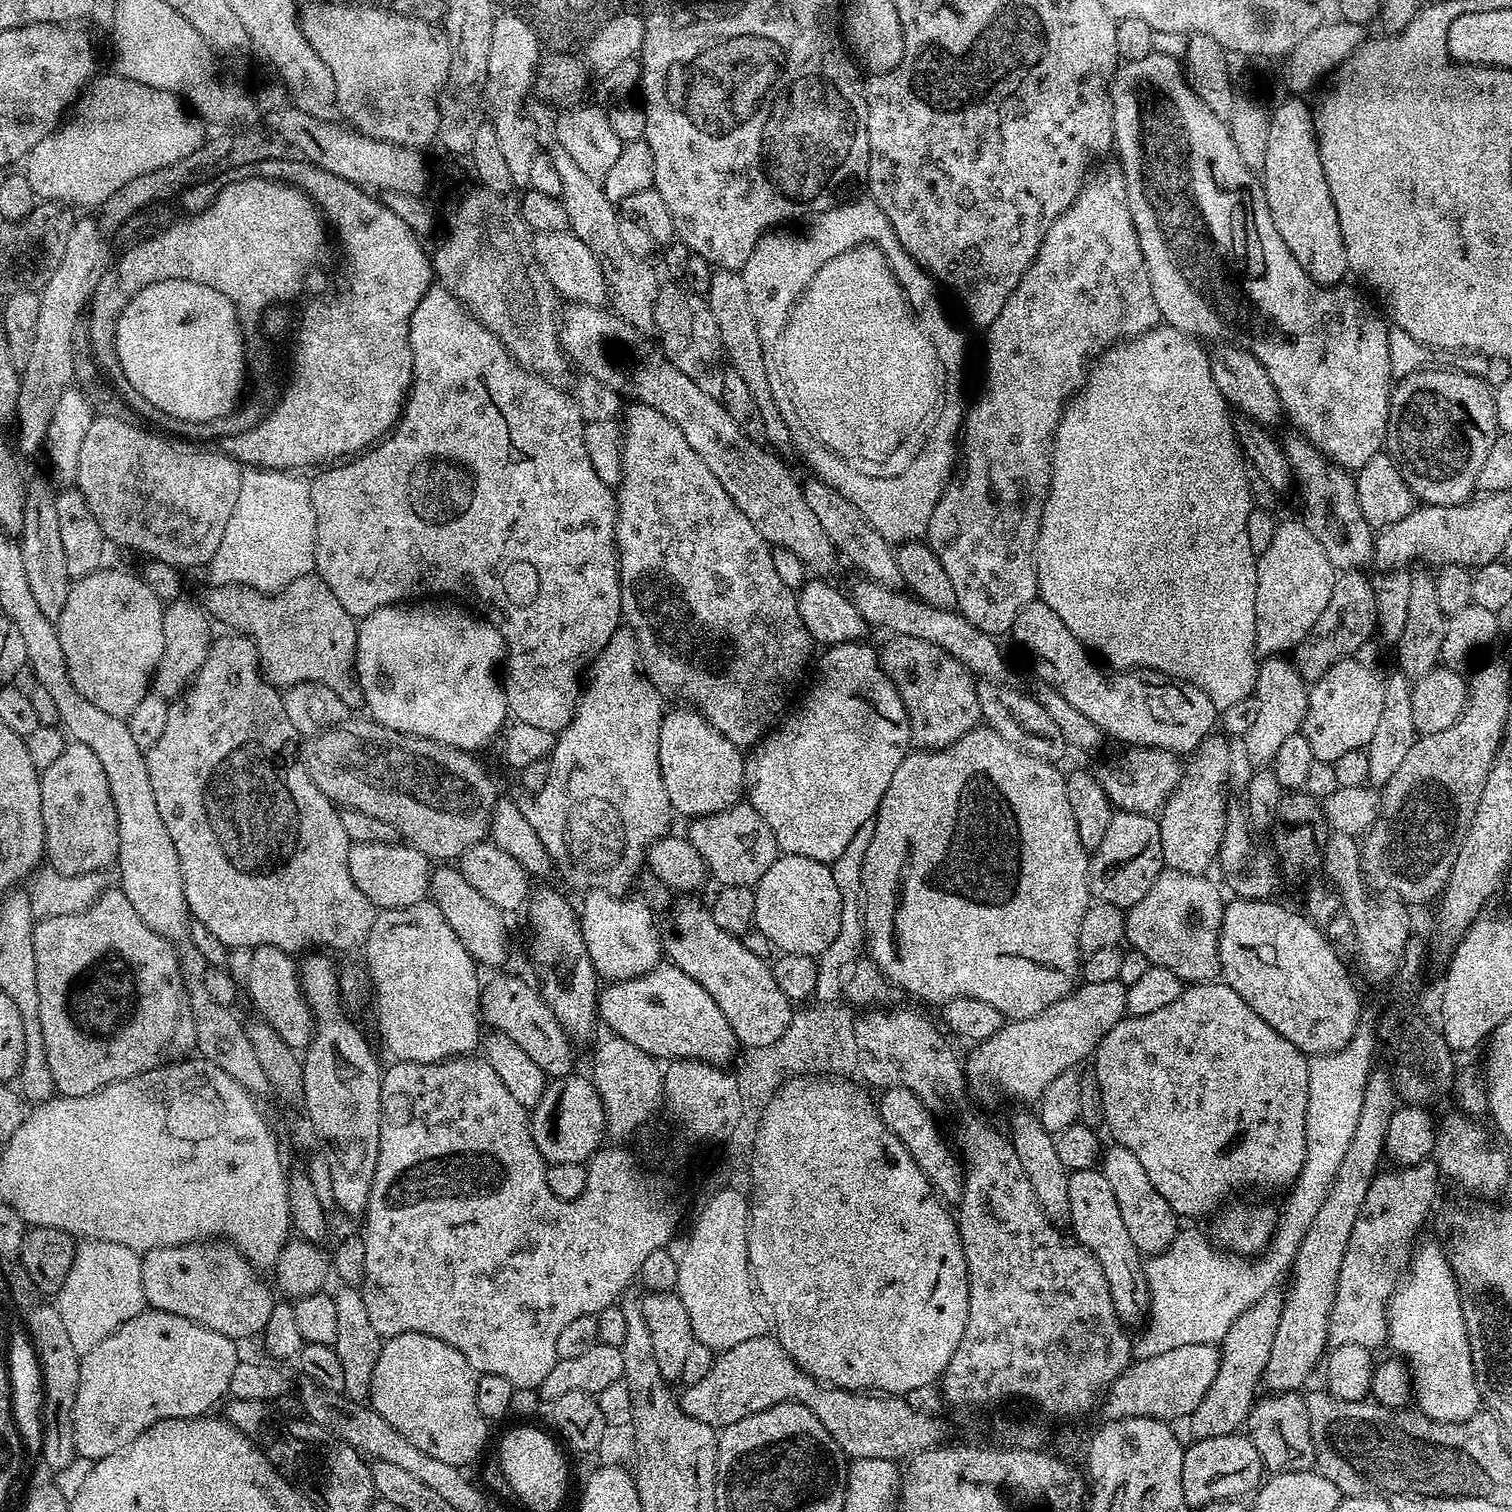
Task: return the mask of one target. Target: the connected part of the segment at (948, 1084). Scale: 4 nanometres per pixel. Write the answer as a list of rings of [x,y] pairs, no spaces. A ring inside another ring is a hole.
[[[912,1008],[872,1011],[876,1010],[865,1011],[868,1012],[865,1016],[857,1015],[854,1020],[859,1079],[865,1085],[873,1084],[876,1090],[908,1088],[933,1114],[960,1109],[970,1084],[961,1057],[959,1060],[955,1050],[948,1045],[949,1037]]]

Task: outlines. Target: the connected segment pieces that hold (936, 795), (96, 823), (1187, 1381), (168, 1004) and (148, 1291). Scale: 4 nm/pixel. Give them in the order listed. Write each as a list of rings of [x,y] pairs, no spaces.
[[[977,726],[972,731],[967,732],[958,742],[954,742],[945,748],[935,750],[912,750],[905,756],[902,766],[894,770],[894,778],[890,778],[890,786],[886,786],[886,794],[882,798],[880,808],[874,817],[874,836],[870,839],[870,850],[866,850],[866,862],[864,863],[864,934],[866,937],[866,952],[871,960],[880,967],[880,972],[885,981],[897,984],[900,988],[905,988],[912,996],[917,996],[920,1000],[929,1000],[933,1006],[946,1003],[950,998],[965,996],[966,998],[979,998],[981,1002],[990,1002],[990,1006],[995,1006],[1003,1016],[1009,1021],[1025,1020],[1031,1016],[1042,1014],[1054,1002],[1066,998],[1072,989],[1077,987],[1078,977],[1082,972],[1082,953],[1078,946],[1078,926],[1082,926],[1082,914],[1086,914],[1090,903],[1090,893],[1088,890],[1088,861],[1089,853],[1084,851],[1082,842],[1078,842],[1078,826],[1074,826],[1074,810],[1070,810],[1070,798],[1066,798],[1066,776],[1059,772],[1056,764],[1048,764],[1045,760],[1034,758],[1030,754],[1020,752],[1012,744],[1007,744],[1004,739],[993,732],[987,726]]]
[[[75,742],[65,743],[62,755],[40,772],[40,789],[44,819],[44,851],[47,863],[52,869],[67,876],[111,869],[116,864],[118,854],[118,822],[110,786],[106,782],[106,770],[102,770],[102,762],[98,762],[94,750],[90,750],[90,746],[82,746]]]
[[[1187,1344],[1157,1356],[1137,1359],[1107,1389],[1105,1417],[1108,1420],[1121,1420],[1127,1416],[1187,1417],[1196,1409],[1206,1390],[1210,1390],[1219,1365],[1220,1348],[1216,1344]]]
[[[119,890],[103,892],[84,912],[66,914],[58,918],[46,918],[33,927],[34,962],[38,974],[38,1002],[40,1003],[40,1021],[42,1022],[42,1038],[46,1038],[46,1060],[50,1062],[50,1074],[54,1074],[56,1090],[62,1096],[85,1096],[96,1092],[105,1084],[115,1080],[125,1080],[143,1072],[149,1072],[169,1062],[179,1062],[189,1055],[188,1051],[196,1048],[196,1027],[194,1014],[190,1006],[190,998],[184,990],[184,979],[180,969],[180,958],[176,945],[162,938],[142,918],[138,918],[138,910],[130,906],[130,898]]]
[[[213,1238],[173,1248],[155,1248],[143,1253],[140,1265],[144,1298],[155,1311],[190,1318],[234,1341],[259,1337],[270,1319],[273,1289],[256,1277],[257,1269],[231,1242]]]

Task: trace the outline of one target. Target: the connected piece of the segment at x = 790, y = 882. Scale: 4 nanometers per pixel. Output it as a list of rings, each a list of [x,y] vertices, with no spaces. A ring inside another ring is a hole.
[[[777,855],[774,866],[754,886],[755,931],[766,934],[773,949],[819,958],[838,938],[842,926],[842,894],[834,883],[831,867],[805,856]]]

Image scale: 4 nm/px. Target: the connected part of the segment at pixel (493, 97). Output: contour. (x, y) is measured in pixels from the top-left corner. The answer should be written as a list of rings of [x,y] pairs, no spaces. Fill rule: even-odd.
[[[515,14],[497,15],[494,22],[494,42],[490,42],[490,70],[488,71],[488,86],[486,89],[486,116],[490,121],[494,134],[498,134],[498,146],[502,146],[502,155],[506,157],[506,163],[510,169],[510,178],[517,189],[528,188],[530,182],[530,169],[532,169],[534,158],[538,155],[536,148],[536,128],[530,121],[524,120],[524,99],[528,91],[533,91],[537,68],[541,63],[542,45],[536,32]]]

